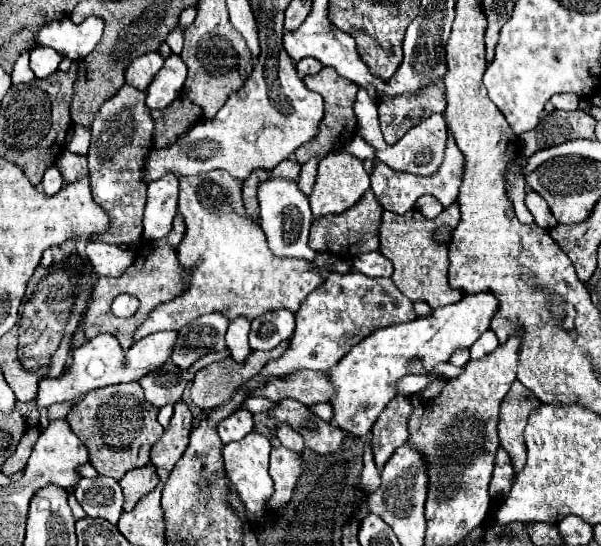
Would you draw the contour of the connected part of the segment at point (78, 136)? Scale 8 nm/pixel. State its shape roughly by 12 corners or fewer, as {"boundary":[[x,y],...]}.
{"boundary":[[73,125],[67,133],[66,149],[87,155],[91,131]]}

